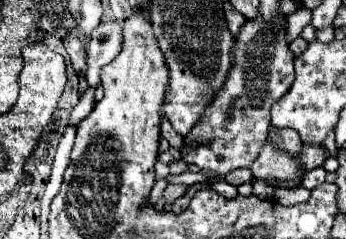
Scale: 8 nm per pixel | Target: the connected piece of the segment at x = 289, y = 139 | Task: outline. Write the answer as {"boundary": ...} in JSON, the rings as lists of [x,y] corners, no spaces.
{"boundary":[[[271,127],[269,129],[269,141],[277,141],[277,145],[281,145],[281,149],[285,149],[285,153],[289,153],[289,155],[297,155],[301,151],[299,133],[293,129]]]}

